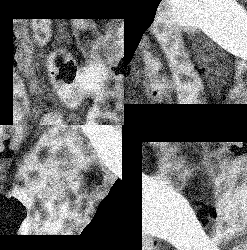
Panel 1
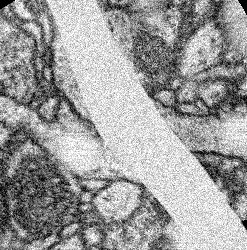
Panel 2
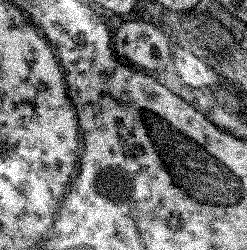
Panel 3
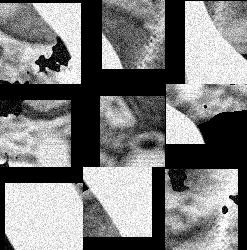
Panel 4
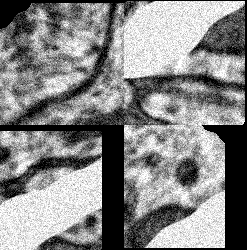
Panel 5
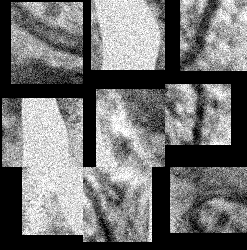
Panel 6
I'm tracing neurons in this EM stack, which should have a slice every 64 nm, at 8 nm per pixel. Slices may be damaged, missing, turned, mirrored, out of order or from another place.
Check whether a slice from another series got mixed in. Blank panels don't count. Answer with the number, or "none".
2

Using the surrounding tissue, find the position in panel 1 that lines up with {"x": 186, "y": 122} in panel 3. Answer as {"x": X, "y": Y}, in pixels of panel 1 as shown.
{"x": 189, "y": 76}

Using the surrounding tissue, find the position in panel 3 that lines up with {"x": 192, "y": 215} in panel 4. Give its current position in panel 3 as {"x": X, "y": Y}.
{"x": 75, "y": 207}

